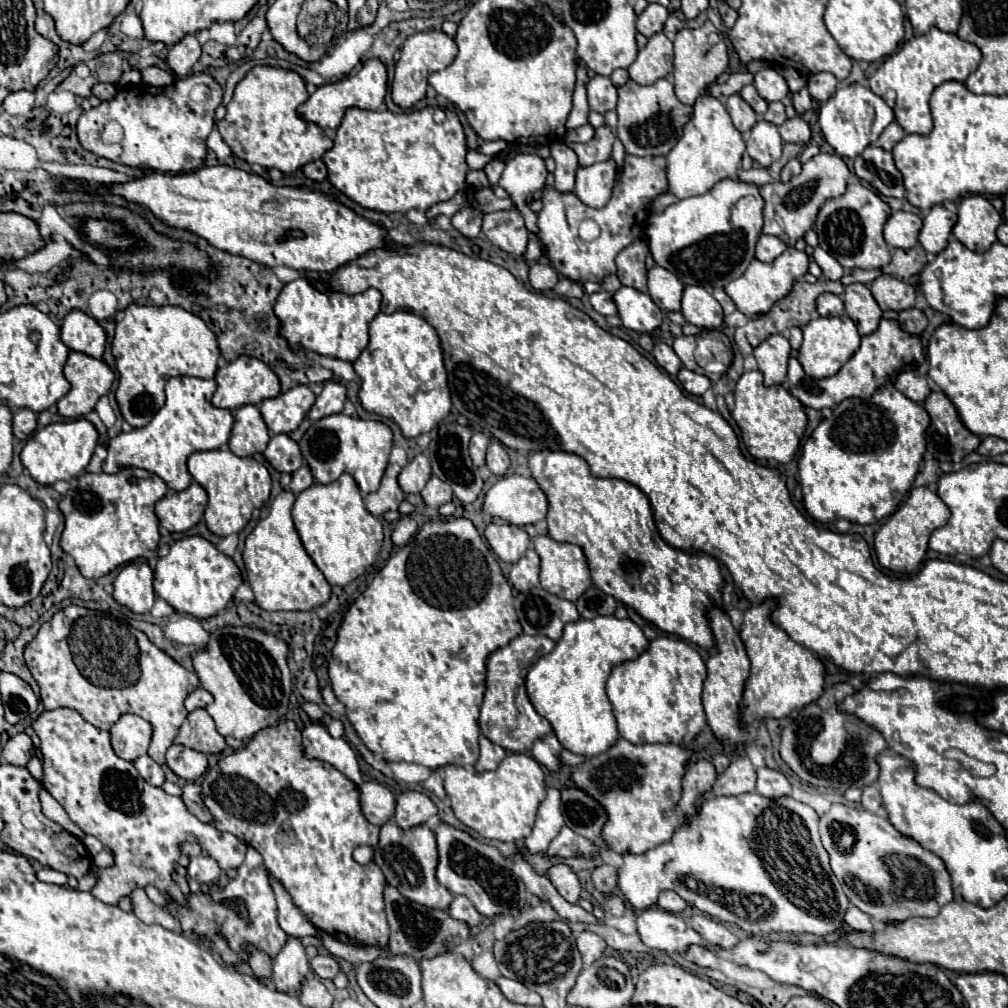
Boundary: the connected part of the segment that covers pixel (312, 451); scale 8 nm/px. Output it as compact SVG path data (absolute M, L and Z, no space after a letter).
M338 413L312 423L298 445L316 483L332 483L346 471L354 477L362 493L372 493L378 489L382 473L388 465L388 455L392 449L392 431L380 421L364 421Z

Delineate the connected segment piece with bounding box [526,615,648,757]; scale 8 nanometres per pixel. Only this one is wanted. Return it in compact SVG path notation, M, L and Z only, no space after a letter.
M600 615L568 623L562 639L556 641L556 647L532 665L526 675L528 697L534 709L550 721L552 731L564 749L592 757L616 743L618 729L604 691L606 679L618 663L636 659L646 647L648 639L634 621Z

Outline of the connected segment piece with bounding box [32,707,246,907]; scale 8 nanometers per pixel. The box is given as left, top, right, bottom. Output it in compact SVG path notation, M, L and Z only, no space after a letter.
M74 709L44 711L32 729L40 737L44 755L44 787L66 809L86 835L94 835L114 851L114 865L108 869L94 867L100 881L90 891L102 903L116 905L120 897L130 895L134 887L154 885L182 907L186 897L172 879L182 855L184 841L208 843L208 855L218 861L222 871L238 869L244 861L246 843L232 833L220 833L214 825L196 819L180 797L148 785L130 761L116 757L110 745L110 733L84 721Z

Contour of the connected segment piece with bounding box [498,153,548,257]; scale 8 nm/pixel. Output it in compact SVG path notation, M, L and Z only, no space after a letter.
M514 155L498 181L498 187L506 189L510 193L510 199L516 203L518 211L522 211L522 217L526 221L526 227L530 233L537 236L542 248L542 253L547 257L546 249L539 237L539 229L536 227L536 213L526 207L526 197L536 195L546 181L546 165L544 159L538 155Z

